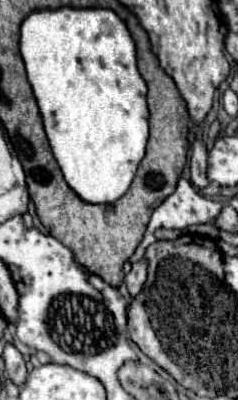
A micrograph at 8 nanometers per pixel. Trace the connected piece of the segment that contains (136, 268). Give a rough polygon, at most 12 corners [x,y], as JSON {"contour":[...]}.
{"contour":[[140,259],[126,275],[130,297],[140,293],[146,281],[146,261]]}

